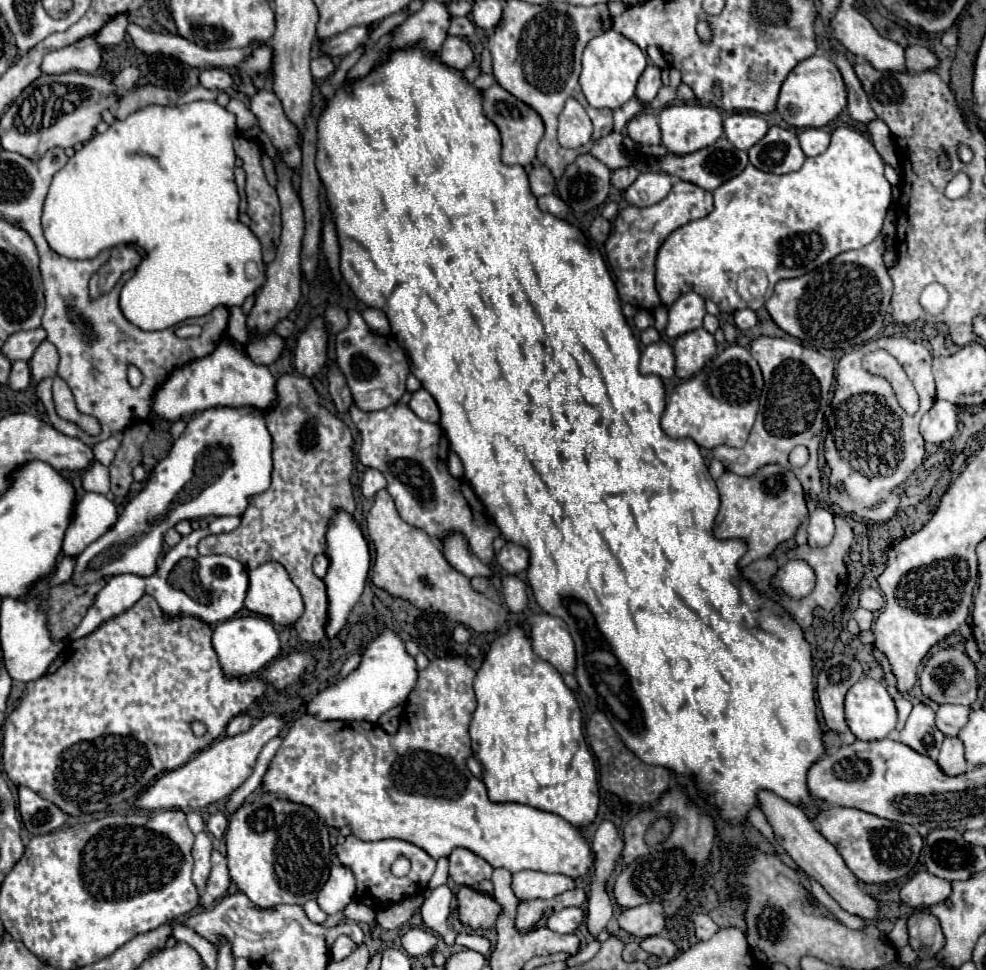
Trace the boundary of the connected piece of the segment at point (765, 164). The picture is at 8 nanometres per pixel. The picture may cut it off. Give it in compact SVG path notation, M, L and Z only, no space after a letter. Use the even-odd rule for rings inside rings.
M773 125L767 135L749 149L749 161L765 173L793 173L805 163L805 153L793 131Z

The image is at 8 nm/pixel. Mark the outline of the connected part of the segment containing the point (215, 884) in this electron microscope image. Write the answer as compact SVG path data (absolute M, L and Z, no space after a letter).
M213 849L211 851L211 875L209 875L209 881L207 881L207 889L205 893L201 895L201 905L211 905L215 903L217 899L221 899L225 893L227 893L227 887L229 887L229 869L227 869L227 857Z

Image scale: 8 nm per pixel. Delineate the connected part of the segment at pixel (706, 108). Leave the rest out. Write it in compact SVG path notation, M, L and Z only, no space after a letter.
M669 105L659 113L663 145L677 155L709 147L723 135L717 107L711 105Z

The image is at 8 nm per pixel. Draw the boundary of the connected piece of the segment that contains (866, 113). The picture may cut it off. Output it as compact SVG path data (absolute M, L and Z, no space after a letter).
M837 55L837 67L845 79L845 85L847 85L847 93L849 93L849 113L855 121L861 121L861 123L869 123L871 119L875 119L875 113L869 105L869 99L867 99L867 93L863 91L851 63L847 61L845 55Z

